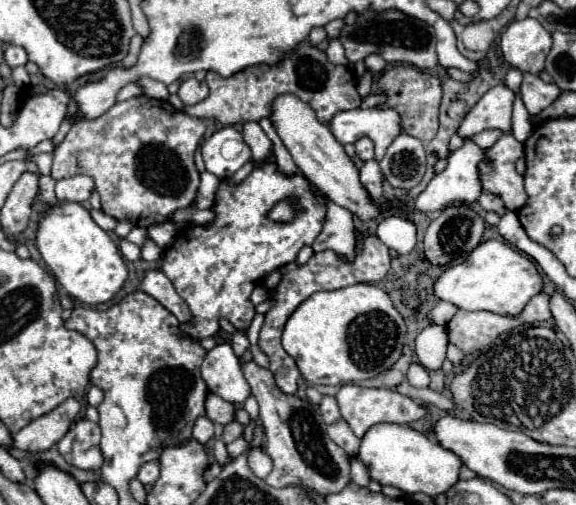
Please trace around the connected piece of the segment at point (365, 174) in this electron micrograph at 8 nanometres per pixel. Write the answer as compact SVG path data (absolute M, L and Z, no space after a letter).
M368 160L360 168L360 182L370 192L372 200L378 200L382 194L382 172L376 160Z

